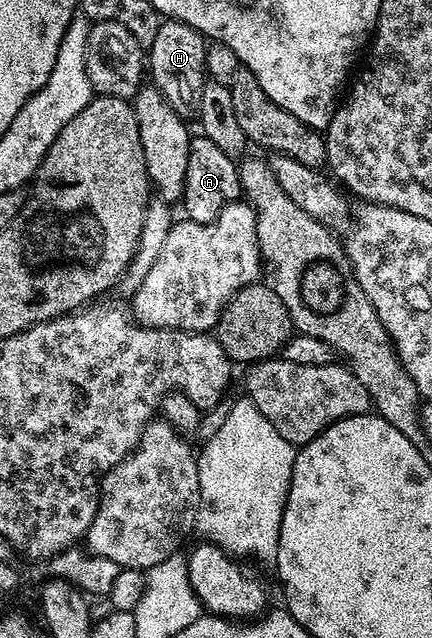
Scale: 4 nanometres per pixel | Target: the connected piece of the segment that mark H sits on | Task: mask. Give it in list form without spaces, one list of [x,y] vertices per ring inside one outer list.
[[[176,19],[161,22],[158,37],[154,37],[147,52],[146,63],[150,68],[150,79],[152,75],[151,82],[160,88],[160,92],[168,98],[168,102],[181,113],[187,112],[187,107],[191,103],[193,106],[200,98],[200,92],[206,82],[205,52],[205,36]]]

